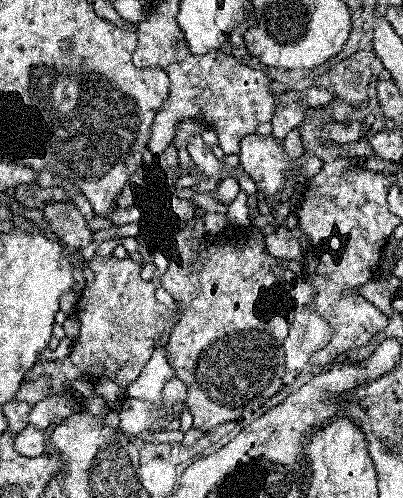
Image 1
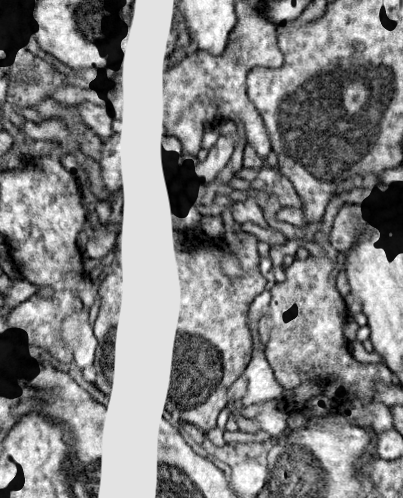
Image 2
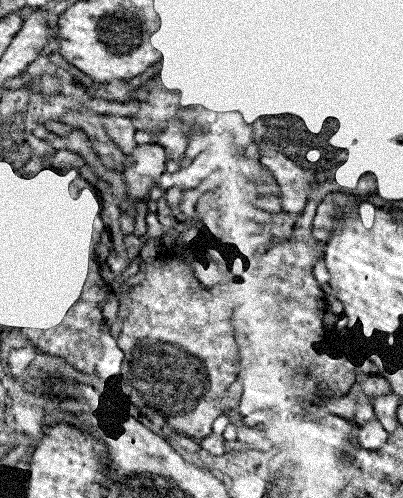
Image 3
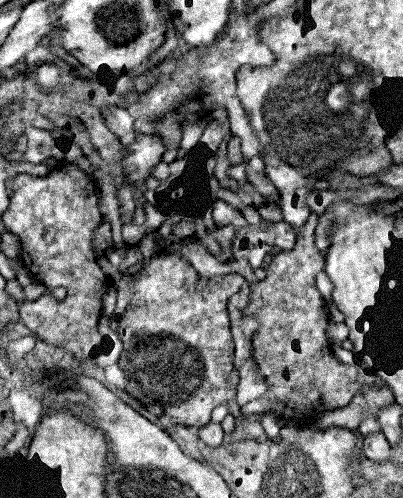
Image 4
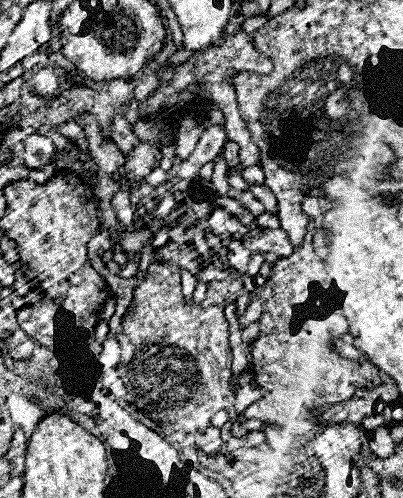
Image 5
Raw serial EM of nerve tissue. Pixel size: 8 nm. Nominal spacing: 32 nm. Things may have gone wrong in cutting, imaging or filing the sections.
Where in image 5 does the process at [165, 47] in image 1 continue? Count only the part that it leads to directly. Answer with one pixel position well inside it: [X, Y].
[209, 75]

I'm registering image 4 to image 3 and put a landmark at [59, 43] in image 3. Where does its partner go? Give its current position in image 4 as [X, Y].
[57, 33]

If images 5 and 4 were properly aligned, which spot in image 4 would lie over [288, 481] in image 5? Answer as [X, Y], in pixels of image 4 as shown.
[288, 489]

